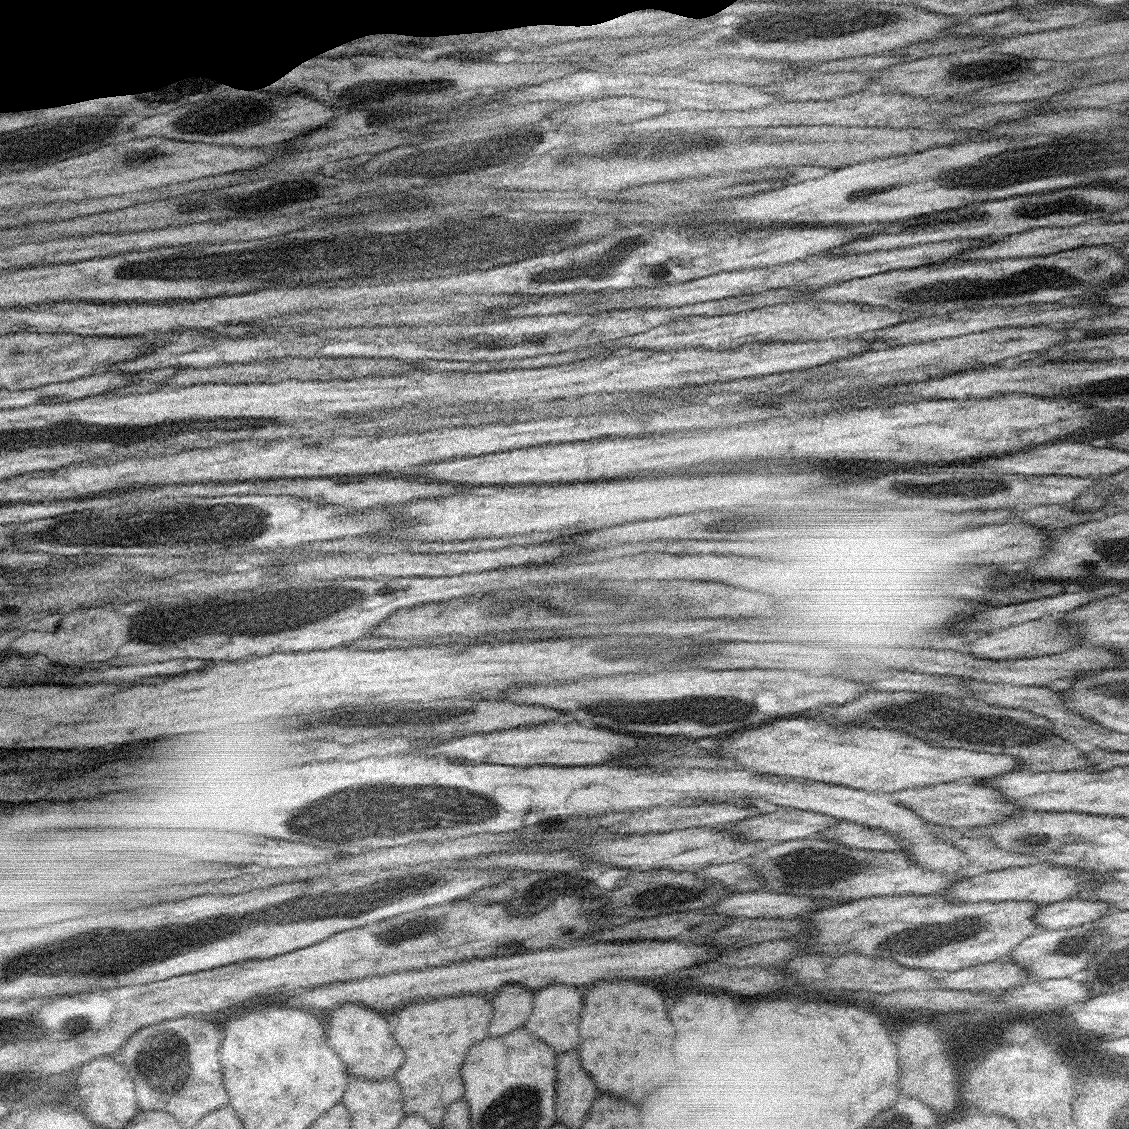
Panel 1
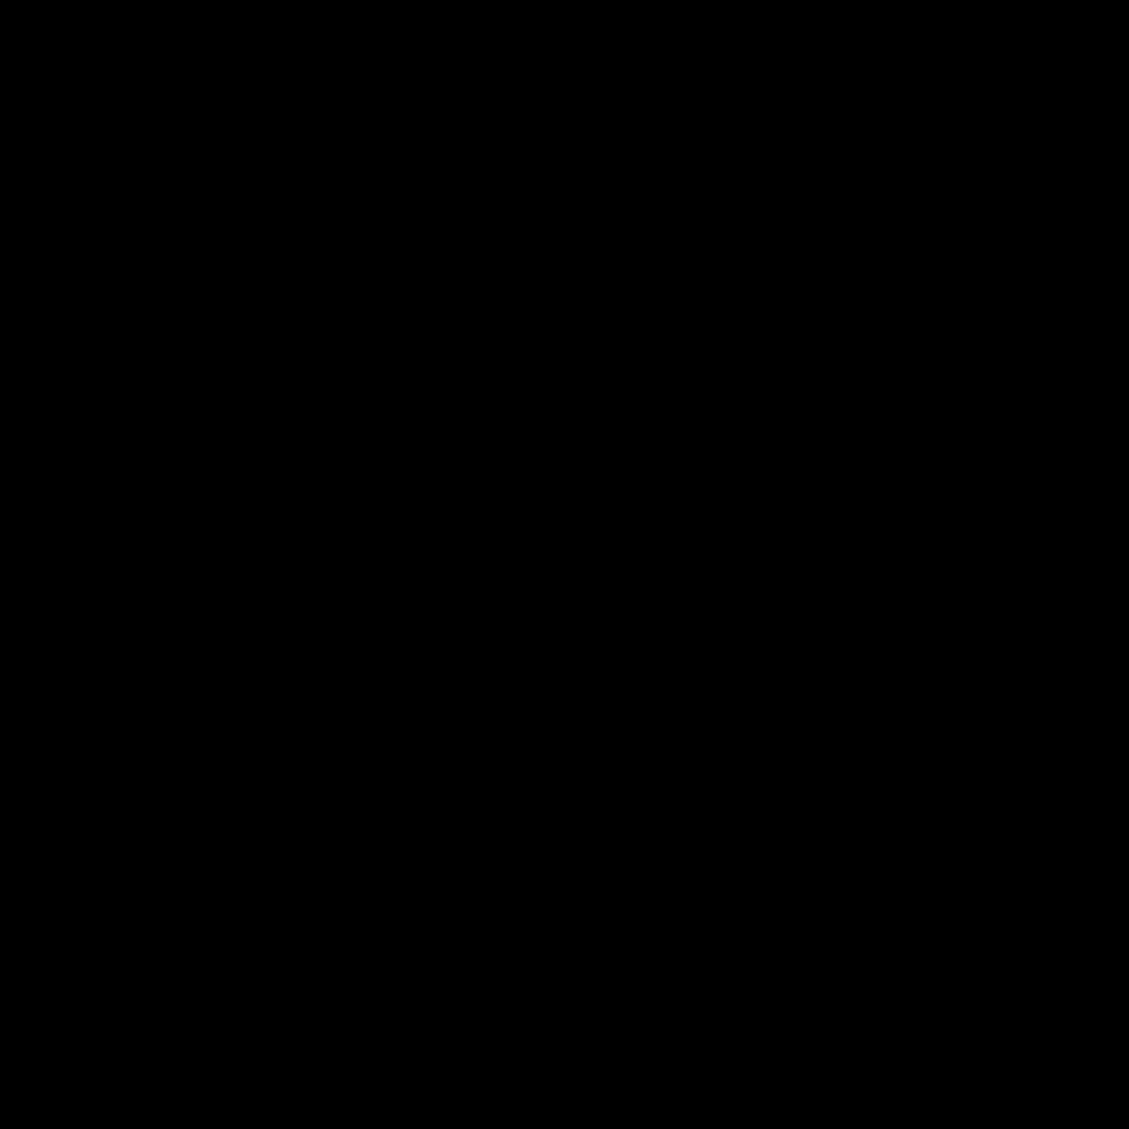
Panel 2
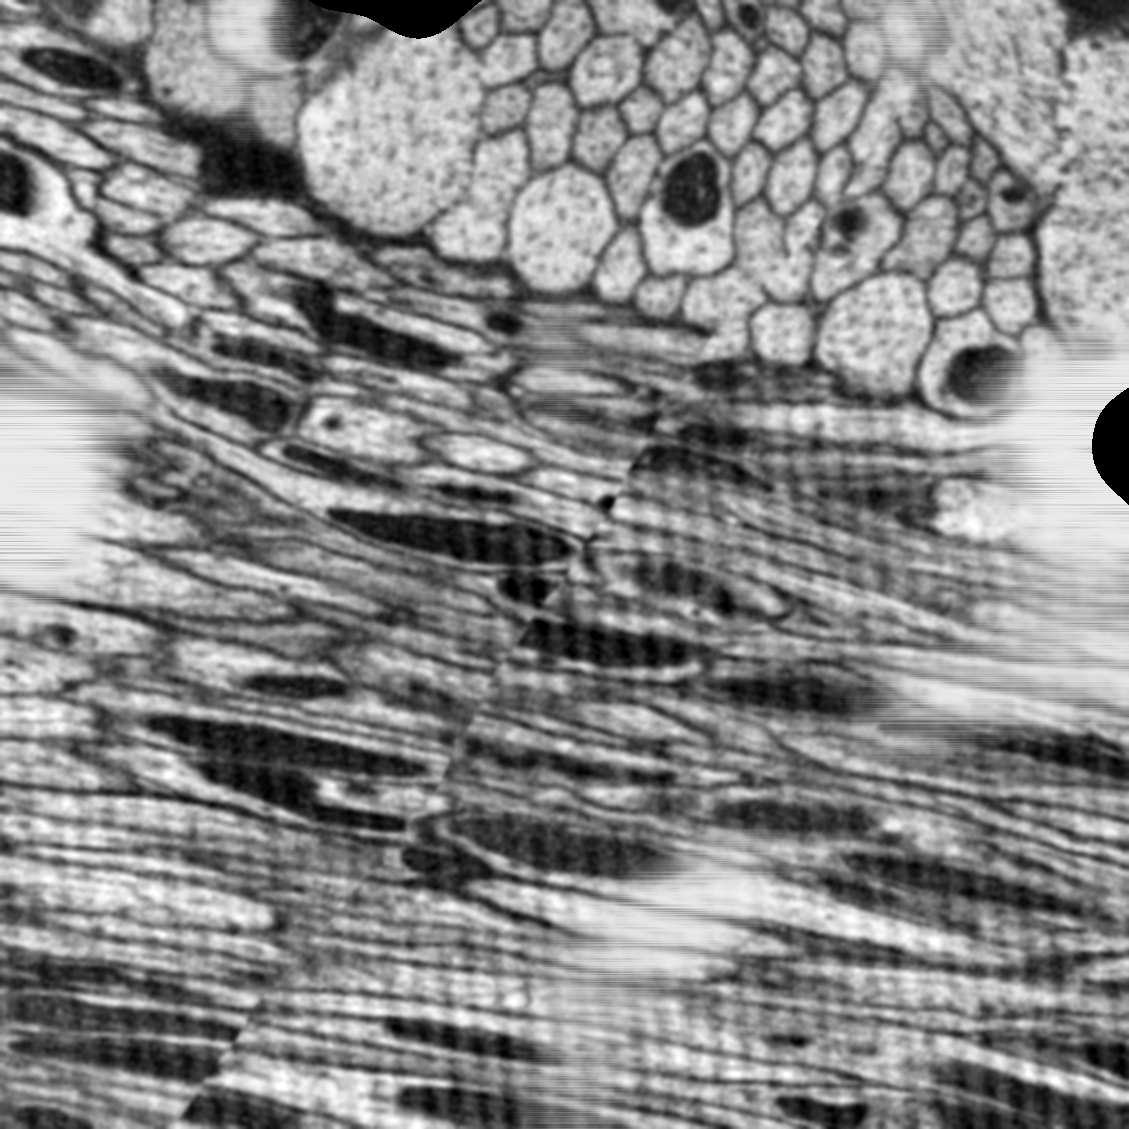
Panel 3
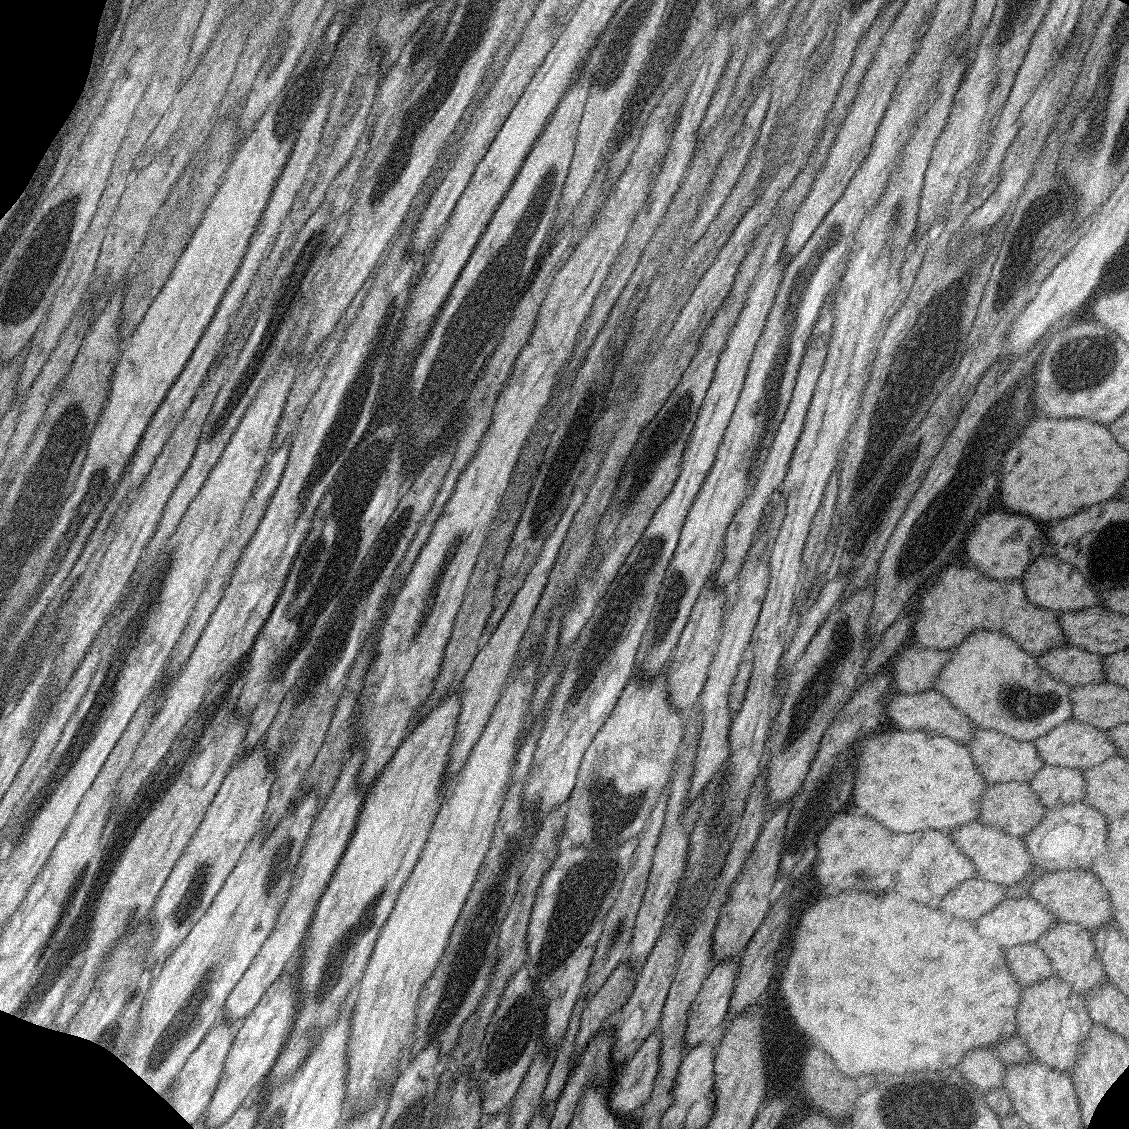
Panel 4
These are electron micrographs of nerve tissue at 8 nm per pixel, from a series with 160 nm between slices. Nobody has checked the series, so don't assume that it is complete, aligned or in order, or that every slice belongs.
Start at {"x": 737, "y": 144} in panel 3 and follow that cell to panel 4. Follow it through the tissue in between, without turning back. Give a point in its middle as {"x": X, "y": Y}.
{"x": 1102, "y": 705}

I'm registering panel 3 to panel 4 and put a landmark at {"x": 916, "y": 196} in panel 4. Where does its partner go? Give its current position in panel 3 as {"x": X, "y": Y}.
{"x": 1008, "y": 594}

